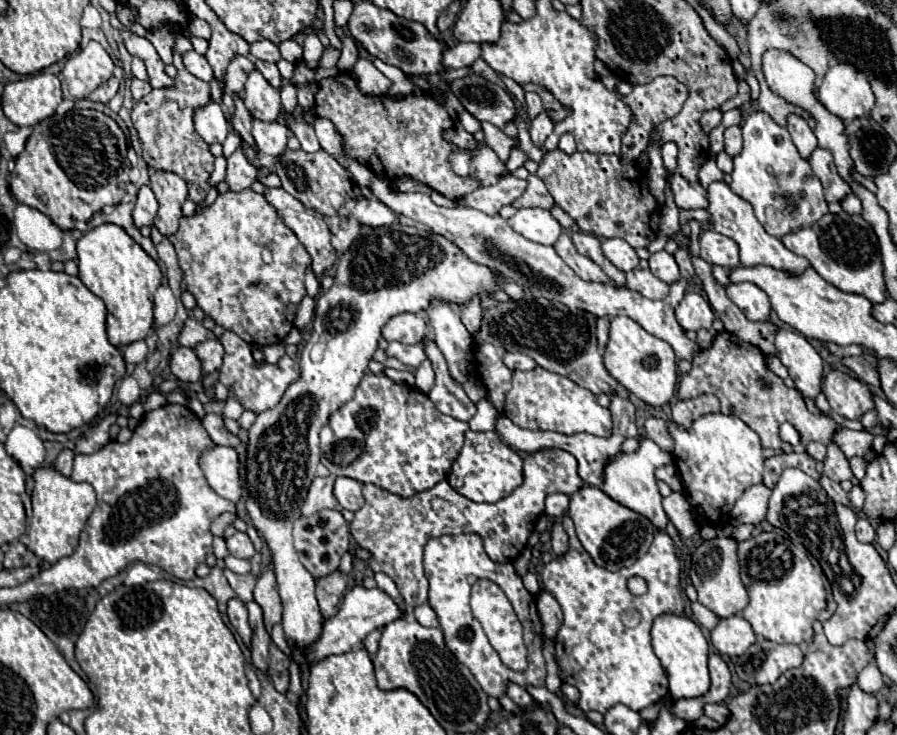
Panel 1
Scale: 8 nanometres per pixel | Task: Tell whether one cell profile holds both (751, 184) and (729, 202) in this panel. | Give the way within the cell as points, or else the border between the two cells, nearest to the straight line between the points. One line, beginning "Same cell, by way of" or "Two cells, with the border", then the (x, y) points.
Two cells, with the border (729, 185), (730, 190), (734, 194), (738, 194), (740, 198), (744, 198), (744, 200), (752, 204), (758, 222), (762, 224), (768, 234), (775, 236)

